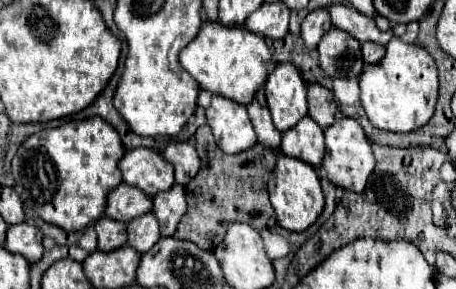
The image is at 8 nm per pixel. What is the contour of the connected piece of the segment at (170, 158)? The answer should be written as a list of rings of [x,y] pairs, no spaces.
[[[189,142],[169,144],[163,150],[163,158],[167,158],[167,162],[171,162],[175,166],[175,182],[181,184],[181,186],[189,184],[197,176],[199,168],[201,168],[195,146],[189,144]]]

